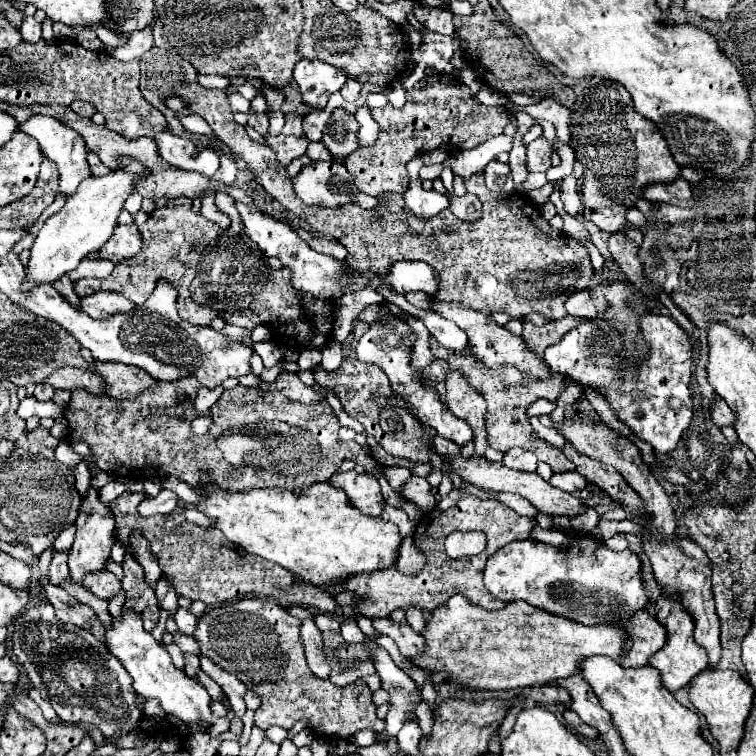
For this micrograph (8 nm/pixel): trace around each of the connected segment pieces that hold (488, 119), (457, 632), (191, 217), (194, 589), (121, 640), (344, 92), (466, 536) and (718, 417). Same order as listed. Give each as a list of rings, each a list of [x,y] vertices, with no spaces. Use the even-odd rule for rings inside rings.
[[[431,74],[407,92],[407,104],[401,110],[391,104],[371,110],[373,120],[379,124],[379,136],[371,146],[355,150],[345,160],[345,166],[353,174],[357,188],[369,196],[385,192],[405,194],[410,182],[406,164],[411,158],[439,146],[449,146],[451,150],[475,148],[493,134],[503,134],[507,114],[507,108],[485,106],[473,100],[471,90],[455,74]]]
[[[455,594],[449,598],[443,606],[435,608],[431,612],[431,618],[427,620],[425,628],[421,630],[421,636],[425,638],[423,654],[417,654],[415,658],[409,658],[409,662],[429,674],[445,674],[445,680],[453,684],[455,688],[469,688],[469,690],[513,690],[513,688],[525,688],[525,686],[541,686],[545,682],[567,678],[573,674],[579,674],[579,662],[587,656],[609,656],[617,660],[619,664],[629,667],[642,667],[649,664],[651,656],[659,652],[659,648],[665,646],[665,634],[663,624],[651,616],[647,610],[639,610],[631,618],[629,630],[617,628],[617,626],[583,626],[579,622],[573,622],[563,616],[547,614],[541,608],[535,608],[523,600],[515,600],[511,604],[505,604],[499,610],[483,610],[481,606],[471,604],[463,594]],[[625,636],[633,636],[633,648],[629,654],[623,654]]]
[[[175,198],[175,200],[167,200],[167,204],[163,208],[153,210],[149,214],[149,220],[139,226],[139,232],[141,232],[143,248],[141,248],[137,258],[127,260],[127,262],[117,262],[111,276],[99,280],[99,282],[95,278],[77,280],[75,286],[73,286],[75,294],[83,298],[83,296],[89,296],[89,294],[95,294],[95,292],[109,290],[109,292],[119,292],[119,294],[127,296],[135,306],[141,306],[147,300],[147,294],[153,292],[157,280],[165,278],[165,280],[171,280],[175,284],[175,288],[179,290],[177,310],[179,310],[179,316],[185,322],[189,322],[193,326],[207,326],[213,318],[217,318],[219,314],[215,312],[215,308],[195,302],[191,292],[189,292],[191,282],[197,276],[195,266],[191,266],[191,264],[199,258],[197,250],[191,250],[191,244],[193,242],[199,244],[199,250],[203,252],[211,244],[211,240],[215,240],[225,230],[219,224],[207,220],[205,216],[195,214],[189,198]]]
[[[125,492],[121,494],[121,498],[111,502],[111,510],[115,512],[115,524],[117,524],[117,530],[121,532],[119,536],[125,542],[125,550],[131,552],[131,548],[127,546],[127,536],[135,528],[141,530],[143,536],[149,540],[153,554],[159,556],[159,566],[163,574],[175,586],[179,596],[189,598],[193,594],[199,594],[199,598],[205,600],[207,606],[225,606],[225,604],[237,602],[239,596],[241,598],[255,596],[255,598],[275,598],[289,604],[315,606],[323,612],[333,612],[337,608],[337,602],[333,596],[323,594],[323,590],[315,590],[315,586],[307,586],[307,582],[301,582],[299,578],[295,578],[295,574],[291,574],[289,570],[283,570],[283,566],[253,556],[241,547],[231,544],[217,528],[205,530],[191,522],[175,524],[171,518],[159,516],[159,514],[151,518],[139,516],[137,494],[142,493]]]
[[[121,608],[121,616],[113,618],[113,626],[105,628],[105,646],[107,650],[119,658],[123,668],[133,678],[133,688],[137,696],[143,698],[157,698],[163,706],[163,710],[171,716],[177,716],[183,722],[195,722],[195,720],[207,720],[211,722],[211,736],[219,736],[221,732],[229,730],[229,718],[215,718],[209,708],[209,696],[207,690],[193,678],[189,678],[183,670],[175,668],[171,662],[171,656],[167,654],[165,646],[159,644],[149,632],[143,630],[143,620],[131,612]]]
[[[349,78],[343,88],[341,88],[341,96],[347,100],[347,102],[355,102],[359,98],[359,92],[361,92],[361,84],[355,82],[353,78]]]
[[[455,532],[445,540],[445,548],[451,558],[475,556],[483,552],[485,546],[487,546],[487,538],[481,532]]]
[[[715,398],[713,400],[713,404],[709,406],[709,410],[711,410],[711,420],[717,424],[717,426],[731,426],[733,422],[735,422],[735,412],[727,406],[727,402],[725,400],[721,400],[721,398]]]

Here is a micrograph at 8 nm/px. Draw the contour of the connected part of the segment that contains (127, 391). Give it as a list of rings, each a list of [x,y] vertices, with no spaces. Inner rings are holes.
[[[95,362],[95,372],[107,386],[103,394],[117,400],[133,400],[143,390],[155,388],[155,380],[137,366],[127,366],[121,362]]]

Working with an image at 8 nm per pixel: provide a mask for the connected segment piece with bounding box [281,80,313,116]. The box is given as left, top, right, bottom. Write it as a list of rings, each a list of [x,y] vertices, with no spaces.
[[[291,80],[289,84],[285,84],[285,86],[281,88],[281,92],[285,94],[285,100],[283,100],[283,104],[281,104],[281,112],[283,112],[283,114],[293,112],[293,114],[305,116],[305,114],[313,112],[311,106],[303,106],[303,100],[301,99],[299,88],[295,86],[295,80]]]

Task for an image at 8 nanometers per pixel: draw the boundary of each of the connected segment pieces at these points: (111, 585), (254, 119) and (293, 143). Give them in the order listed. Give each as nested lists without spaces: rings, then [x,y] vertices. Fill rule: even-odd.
[[[103,570],[103,574],[87,574],[87,578],[83,578],[83,586],[97,598],[111,600],[119,592],[121,582],[115,578],[115,574]]]
[[[251,108],[247,112],[247,116],[249,116],[249,122],[247,124],[251,128],[255,128],[261,136],[265,136],[267,134],[267,126],[269,126],[269,116],[265,112],[253,112]]]
[[[267,134],[265,142],[275,152],[275,158],[279,160],[281,166],[287,166],[293,158],[303,156],[305,148],[309,144],[309,140],[305,136],[303,138],[295,138],[295,136],[285,136],[285,134],[279,134],[279,136],[269,136]]]

